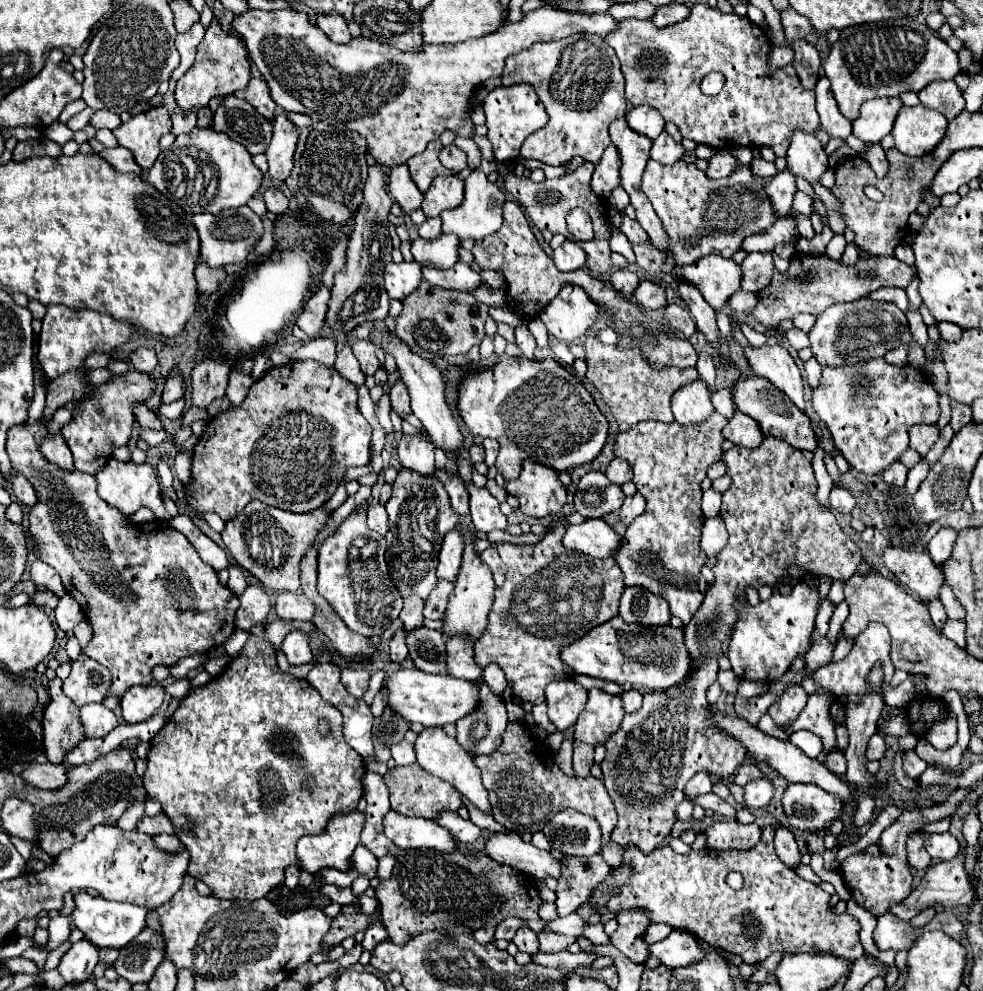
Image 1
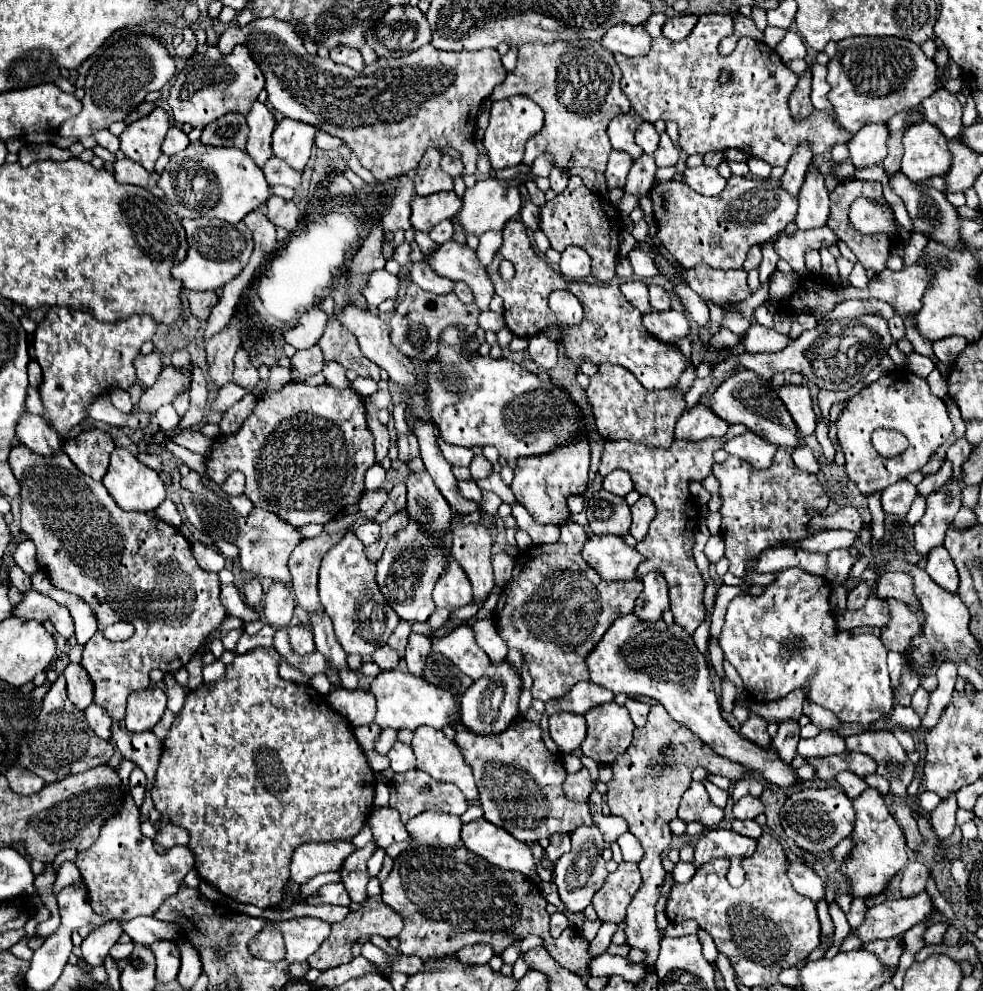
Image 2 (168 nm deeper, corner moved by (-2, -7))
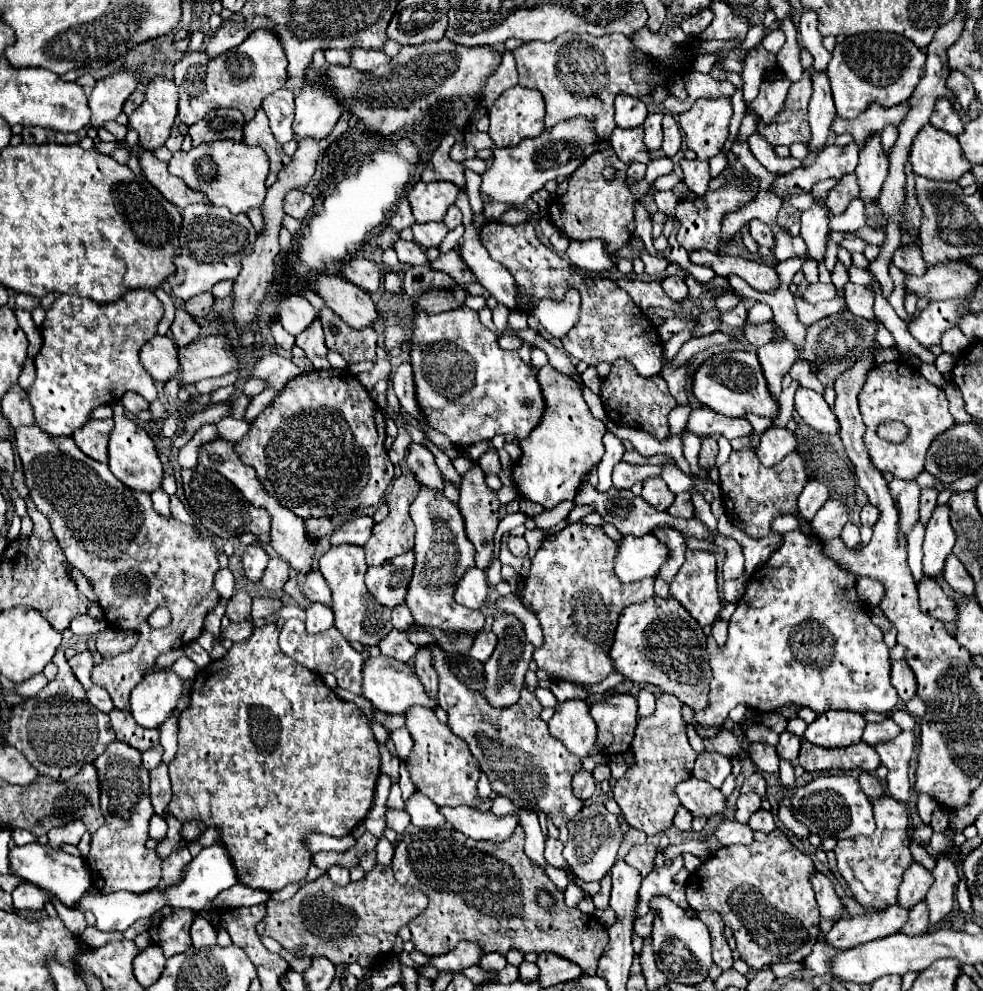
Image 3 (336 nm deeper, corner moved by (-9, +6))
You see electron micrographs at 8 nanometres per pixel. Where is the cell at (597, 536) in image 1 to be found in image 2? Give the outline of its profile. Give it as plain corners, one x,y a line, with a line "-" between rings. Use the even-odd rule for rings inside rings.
592,535
582,549
582,557
604,581
636,579
636,569
644,563
644,557
636,549
628,547
622,537
614,535

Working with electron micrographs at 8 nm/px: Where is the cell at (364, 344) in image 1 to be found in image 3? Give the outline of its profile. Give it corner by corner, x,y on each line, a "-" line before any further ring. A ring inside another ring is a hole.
327,306
319,312
319,320
323,324
327,348
339,352
349,364
363,362
363,360
371,360
371,362
377,360
375,332
357,332

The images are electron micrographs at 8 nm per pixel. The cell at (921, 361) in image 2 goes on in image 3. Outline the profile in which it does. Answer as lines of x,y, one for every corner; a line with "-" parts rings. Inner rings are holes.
921,362
921,366
919,366
919,372
931,382
931,384
937,384
939,388
943,388
943,384
945,384
945,380
943,380
943,374
937,370
937,366
935,364
927,364
927,362

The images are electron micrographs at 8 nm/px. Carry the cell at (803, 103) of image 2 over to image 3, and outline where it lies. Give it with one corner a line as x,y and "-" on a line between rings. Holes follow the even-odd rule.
805,70
801,80
793,82
785,100
785,112
777,118
777,124
761,124
757,126
759,134
767,138
773,146
793,144
809,140
809,124
807,124
807,104
811,96
811,72

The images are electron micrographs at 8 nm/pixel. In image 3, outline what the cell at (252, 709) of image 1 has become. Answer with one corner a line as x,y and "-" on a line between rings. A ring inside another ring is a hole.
267,624
267,626
263,626
263,628
255,628
255,632
253,632
253,636
251,636
249,640
245,640
245,642
235,642
233,648
231,648
223,658
211,662
209,666
205,666
203,670
197,672
197,676
195,676
195,680
193,680
191,696
189,696
191,702
189,702
189,706
187,706
187,708
181,712
181,716
179,716
179,750
177,750
175,758
173,758
173,762
169,764
169,778
171,778
171,786
173,786
173,798
171,798
171,802
169,802
169,812
171,812
173,816
177,816
179,822
189,822
189,820
193,818
193,820
201,820
207,828
217,828
217,830
219,830
219,842
227,848
227,852
229,852
229,856
231,856
231,862
233,862
233,866
235,866
235,870
237,870
239,882
245,884
245,886
263,890
263,892
279,892
279,890
285,888
287,884
291,884
291,882
301,882
301,880
305,878
305,872
309,870
309,864
311,864
311,856
309,856
309,852
305,852
303,838
305,838
309,832
321,832
321,834
329,834
329,836
337,836
337,838
351,834
351,830
353,830
355,826
359,826
359,824
365,820
365,816
369,814
369,810
371,810
371,806
373,806
375,784
377,784
377,778
379,778
379,774
381,774
381,772
379,772
379,750
377,750
377,740
375,740
375,736
373,736
373,730
371,730
369,720
365,718
365,714
363,714
353,702
341,700
341,698
323,682
323,678
321,678
319,674
309,672
307,668
301,668
301,664
293,664
293,660
289,660
289,656
285,656
285,654
281,652
279,644
277,644
277,632
279,632
279,630
281,630
281,628
277,628
275,624

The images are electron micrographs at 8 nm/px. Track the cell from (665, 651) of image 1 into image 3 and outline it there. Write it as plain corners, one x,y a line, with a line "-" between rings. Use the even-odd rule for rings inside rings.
653,596
647,602
625,608
619,616
609,658
613,660
613,668
625,678
637,684
653,684
677,696
693,712
707,710
711,680
707,636
675,598

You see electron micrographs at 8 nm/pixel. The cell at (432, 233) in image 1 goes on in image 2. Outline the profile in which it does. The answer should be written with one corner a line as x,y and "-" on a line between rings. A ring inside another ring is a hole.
446,219
446,221
438,223
438,225
436,225
436,227
430,231
430,237
432,237
432,239
438,243
438,245
442,245
442,243
450,241
452,233
454,233
454,227
452,227
452,223

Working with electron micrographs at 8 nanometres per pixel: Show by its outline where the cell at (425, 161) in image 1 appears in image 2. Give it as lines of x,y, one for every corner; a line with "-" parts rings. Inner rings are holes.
428,149
414,173
414,191
416,195
432,195
440,191
452,191
454,179
440,169
442,153
438,149

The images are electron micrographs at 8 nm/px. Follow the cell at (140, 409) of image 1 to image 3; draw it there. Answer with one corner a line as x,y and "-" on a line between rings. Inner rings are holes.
223,418
217,424
217,436
227,440
229,444
235,444
237,440
241,440
241,436
245,436
245,432
249,430
249,422
241,420
233,420
233,418

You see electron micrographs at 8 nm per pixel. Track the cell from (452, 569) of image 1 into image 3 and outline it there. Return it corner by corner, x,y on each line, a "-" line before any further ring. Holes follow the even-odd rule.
477,566
473,568
467,568
465,570
465,576
457,582
457,588
455,588
455,602
465,606
465,608
471,608
471,610
479,610
485,602
485,596
487,596
487,576
483,570
479,570

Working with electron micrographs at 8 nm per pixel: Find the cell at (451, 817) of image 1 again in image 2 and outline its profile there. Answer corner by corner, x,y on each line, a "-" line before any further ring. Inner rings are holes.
420,813
406,823
412,841
436,847
460,845
460,827
460,817
450,813

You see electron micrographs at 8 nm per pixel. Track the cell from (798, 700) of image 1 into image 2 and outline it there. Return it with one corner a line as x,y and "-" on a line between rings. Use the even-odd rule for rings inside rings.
784,721
778,727
776,737
772,739
772,747
776,749
778,757
782,757
782,761
786,761
786,765
790,765
792,759
796,757
798,741
800,741
800,725
798,725
798,721

